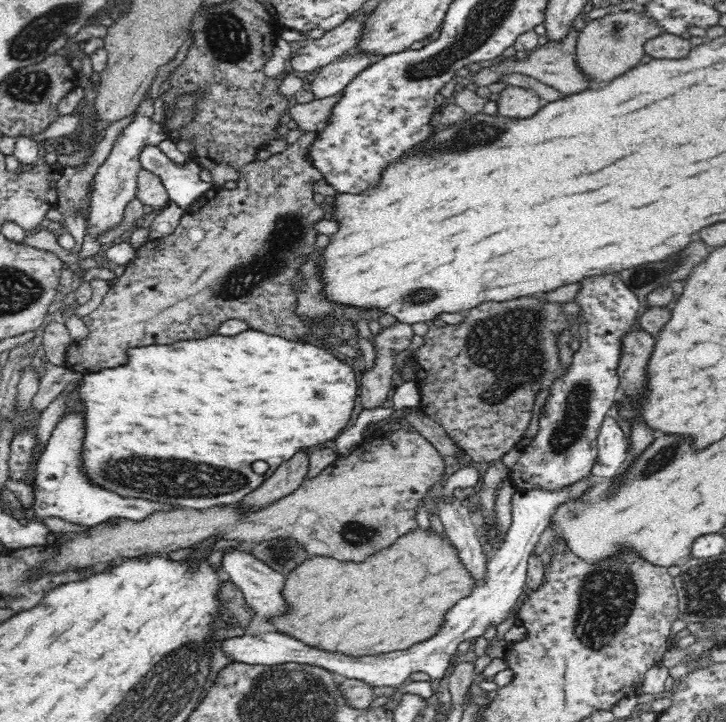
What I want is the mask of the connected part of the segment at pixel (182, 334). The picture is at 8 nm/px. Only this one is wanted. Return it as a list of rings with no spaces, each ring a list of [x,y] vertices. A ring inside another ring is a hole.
[[[319,128],[316,131],[304,133],[297,142],[288,145],[288,148],[284,152],[274,154],[268,160],[258,160],[245,165],[238,172],[238,180],[236,180],[238,186],[234,190],[210,189],[185,210],[176,230],[172,234],[164,238],[148,240],[139,246],[136,249],[136,258],[127,265],[122,276],[119,278],[116,277],[113,280],[101,304],[90,314],[81,317],[84,324],[86,324],[86,328],[89,330],[89,335],[87,338],[72,340],[68,345],[68,350],[65,354],[66,367],[87,375],[93,372],[100,372],[107,368],[122,366],[128,360],[128,349],[150,345],[172,344],[176,340],[188,340],[188,338],[204,338],[204,336],[213,335],[222,322],[230,319],[241,320],[252,329],[265,332],[266,334],[275,334],[276,336],[293,340],[294,342],[312,343],[314,338],[310,331],[310,319],[296,314],[296,294],[294,292],[302,286],[302,278],[300,278],[300,272],[298,272],[298,268],[304,262],[302,258],[306,258],[316,248],[316,235],[319,233],[314,229],[314,224],[320,222],[320,220],[324,220],[324,209],[313,200],[315,193],[312,191],[313,184],[323,178],[322,173],[312,165],[312,160],[310,160],[310,150],[312,150],[312,144],[318,138],[318,131],[320,131]]]

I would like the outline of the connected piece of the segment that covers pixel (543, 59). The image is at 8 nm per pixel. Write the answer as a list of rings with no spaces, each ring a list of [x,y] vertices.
[[[573,27],[570,32],[566,34],[564,40],[550,40],[544,46],[538,46],[538,48],[531,51],[527,58],[518,59],[517,61],[504,61],[500,64],[484,67],[475,73],[472,78],[468,79],[471,80],[470,82],[466,81],[464,84],[472,88],[477,86],[488,86],[493,82],[499,82],[502,75],[520,73],[535,78],[536,80],[568,95],[590,89],[594,86],[594,82],[592,82],[592,79],[588,79],[588,77],[582,73],[582,69],[576,65],[576,45],[578,35],[579,31],[576,31]]]

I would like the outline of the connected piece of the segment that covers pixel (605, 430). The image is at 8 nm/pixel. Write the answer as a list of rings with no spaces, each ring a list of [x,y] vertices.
[[[609,413],[604,417],[597,436],[597,459],[592,467],[594,476],[616,477],[620,466],[626,460],[628,442],[624,430],[616,422],[617,416]]]

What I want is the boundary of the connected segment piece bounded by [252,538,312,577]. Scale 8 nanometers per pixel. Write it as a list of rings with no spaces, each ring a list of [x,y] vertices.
[[[274,538],[256,543],[252,554],[285,577],[298,564],[312,557],[293,538]]]

